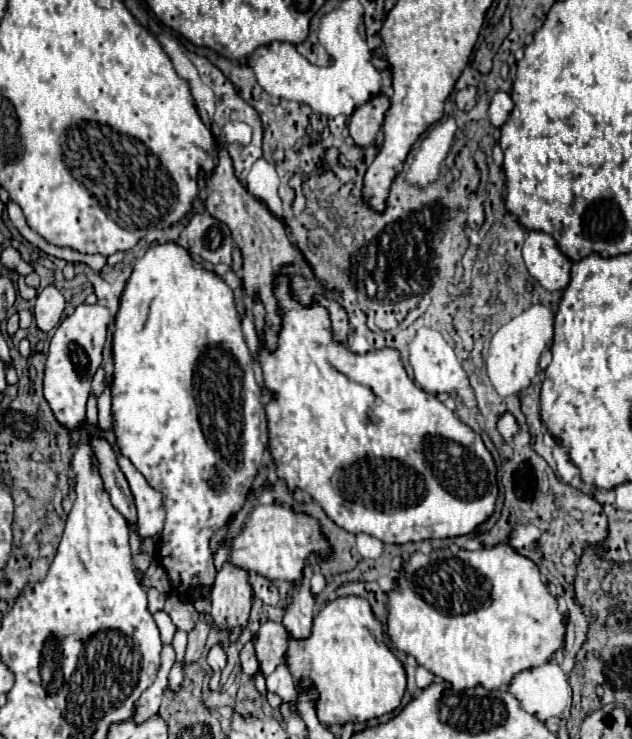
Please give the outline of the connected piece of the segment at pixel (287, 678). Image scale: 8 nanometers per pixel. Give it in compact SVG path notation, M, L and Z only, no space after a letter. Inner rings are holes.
M285 663L277 665L277 669L271 675L267 675L267 689L277 693L285 701L281 705L281 713L285 719L289 719L293 715L289 711L289 705L295 701L295 681L293 681L293 675Z

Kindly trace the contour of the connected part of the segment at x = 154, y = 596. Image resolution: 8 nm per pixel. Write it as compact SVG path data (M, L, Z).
M149 587L147 595L149 595L149 611L151 611L151 613L161 611L163 605L165 605L165 595L161 595L155 587Z

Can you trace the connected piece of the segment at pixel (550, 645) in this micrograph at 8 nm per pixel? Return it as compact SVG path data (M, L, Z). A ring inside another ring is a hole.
M445 541L441 545L443 547L439 547L439 549L431 549L431 553L417 551L411 557L407 557L405 563L403 563L401 577L399 577L399 591L389 591L387 593L387 597L389 597L389 623L387 623L387 633L389 633L391 641L393 641L393 645L399 651L405 651L407 655L413 655L419 665L423 665L425 669L429 669L431 673L435 673L443 681L451 683L453 689L473 689L477 685L481 685L481 687L485 687L489 691L491 689L501 689L501 687L511 685L511 681L513 681L515 675L519 675L519 673L523 673L527 669L533 669L533 667L539 667L539 665L551 661L551 655L555 655L563 647L563 643L565 643L567 619L559 611L557 599L549 593L547 583L541 579L541 573L537 569L537 565L531 559L515 553L509 545L497 545L497 547L491 547L491 549L485 547L481 551L463 551L463 549L455 547L449 541Z

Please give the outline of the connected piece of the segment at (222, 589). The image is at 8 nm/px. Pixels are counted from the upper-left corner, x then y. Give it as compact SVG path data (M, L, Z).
M225 561L211 589L211 617L223 629L233 625L231 639L237 639L241 627L249 619L251 603L253 587L249 583L247 569Z

